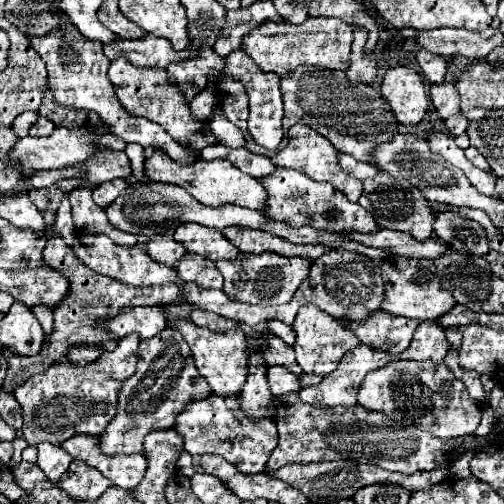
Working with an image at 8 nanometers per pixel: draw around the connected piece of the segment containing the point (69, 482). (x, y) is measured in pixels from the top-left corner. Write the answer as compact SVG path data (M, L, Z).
M70 463L68 471L62 475L58 487L76 501L96 501L106 489L112 487L112 481L104 477L94 467L84 467L84 463Z

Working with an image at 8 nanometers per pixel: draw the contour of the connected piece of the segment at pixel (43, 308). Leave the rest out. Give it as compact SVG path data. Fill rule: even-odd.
M36 305L36 307L32 307L32 311L34 311L36 319L40 321L40 325L44 327L44 331L46 333L52 331L52 311L50 311L50 307L48 305Z

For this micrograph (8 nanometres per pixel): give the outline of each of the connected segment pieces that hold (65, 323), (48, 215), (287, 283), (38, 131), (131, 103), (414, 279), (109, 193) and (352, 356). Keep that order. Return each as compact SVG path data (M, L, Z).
M62 239L48 241L48 245L42 251L42 261L50 269L64 275L68 279L70 287L68 287L66 297L60 301L60 305L54 307L54 331L50 335L46 335L40 353L34 355L34 357L16 357L16 355L8 357L8 373L6 373L4 387L2 387L8 393L12 393L30 375L46 371L52 363L56 363L56 359L62 359L66 355L66 349L72 347L74 343L100 343L100 341L106 341L106 339L118 339L116 335L106 335L106 331L96 331L96 327L88 327L88 323L92 323L92 319L96 319L96 315L100 315L100 311L104 311L104 307L112 307L112 313L116 313L120 307L136 307L136 305L146 307L146 305L162 303L166 309L176 311L178 319L192 319L196 325L212 329L212 331L222 333L222 331L230 331L230 329L238 327L238 323L234 319L224 319L216 313L208 313L208 311L202 311L202 309L192 311L192 305L184 301L178 285L164 283L164 287L142 287L140 289L140 287L128 287L124 283L116 283L114 279L98 275L98 273L90 271L84 263L80 263L76 259L72 247L68 247Z
M62 179L52 187L42 187L42 189L32 189L32 203L40 209L40 213L46 219L46 225L54 223L56 209L60 205L60 199L64 193L76 189L82 185L82 179Z
M276 253L238 255L234 261L216 261L216 267L224 275L224 293L242 303L252 305L284 305L292 299L298 285L308 277L312 259L308 257L282 257Z
M38 117L38 121L32 125L30 135L50 135L54 129L54 123L46 117Z
M124 57L116 59L108 71L110 71L110 81L114 81L118 101L130 115L146 117L154 123L160 123L164 131L170 133L174 141L178 141L180 145L192 145L196 149L204 149L206 145L218 143L206 121L192 119L188 103L184 103L184 97L176 91L176 85L172 83L172 79L168 79L166 71L132 67L132 63L128 63Z
M390 255L390 259L382 261L382 269L384 269L384 281L388 281L384 307L382 307L384 311L392 315L410 317L410 319L434 321L456 307L452 293L442 289L442 281L438 279L438 271L432 259L412 259L402 255Z
M112 179L108 183L100 183L92 189L92 197L94 203L100 207L108 207L124 189L126 189L126 179Z
M360 345L360 347L352 349L352 351L348 351L348 353L344 355L344 359L338 363L338 367L336 367L332 373L328 373L328 375L322 379L320 385L302 389L302 391L300 391L300 399L302 399L304 403L318 405L318 407L338 407L338 405L342 405L342 407L352 407L352 405L356 405L356 391L358 391L358 387L360 387L360 383L362 383L362 379L364 379L364 375L366 375L368 371L374 371L374 369L378 369L378 367L384 367L384 365L386 365L388 361L392 361L392 359L396 359L396 357L394 357L390 351L374 349L374 347L370 347L370 345Z

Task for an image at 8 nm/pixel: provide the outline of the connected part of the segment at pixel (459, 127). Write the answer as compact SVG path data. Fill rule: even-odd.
M456 113L456 115L448 117L444 121L444 125L446 125L446 129L448 129L450 135L462 135L466 131L466 127L468 127L468 121L466 121L464 113Z

